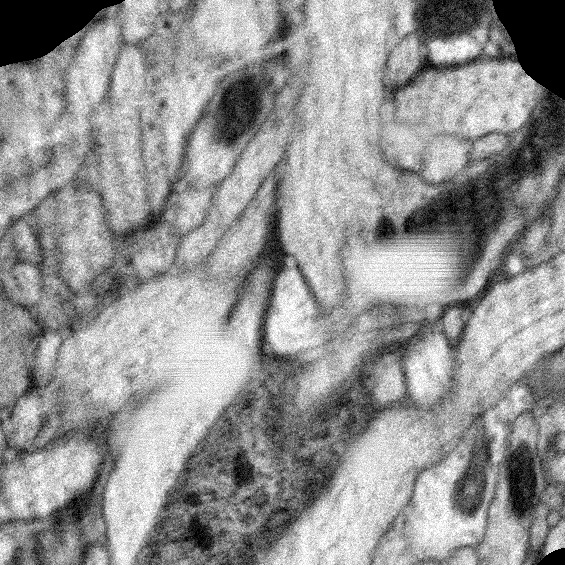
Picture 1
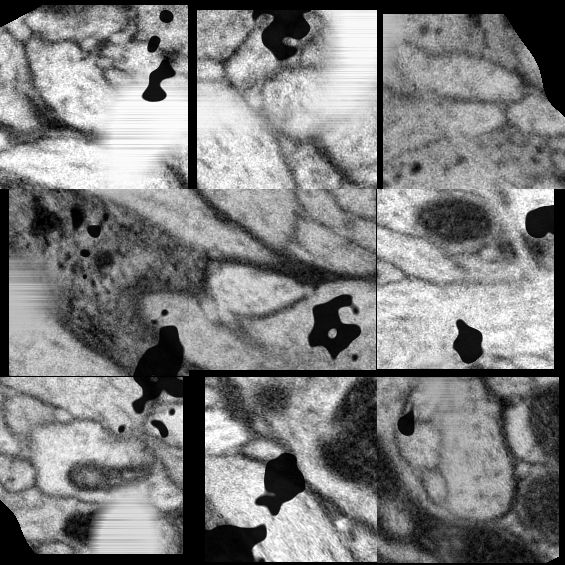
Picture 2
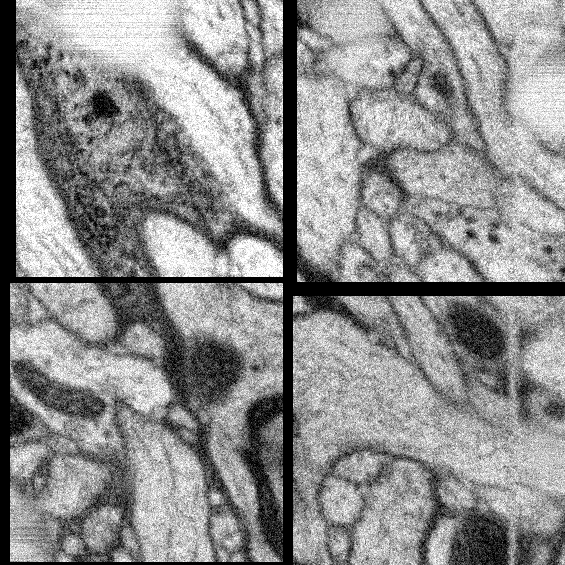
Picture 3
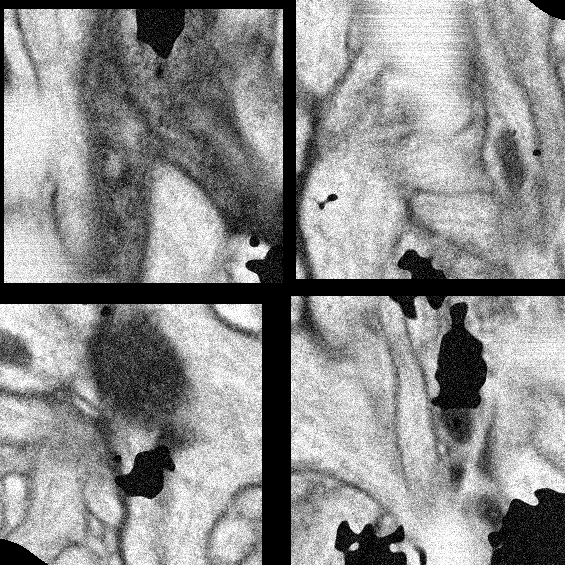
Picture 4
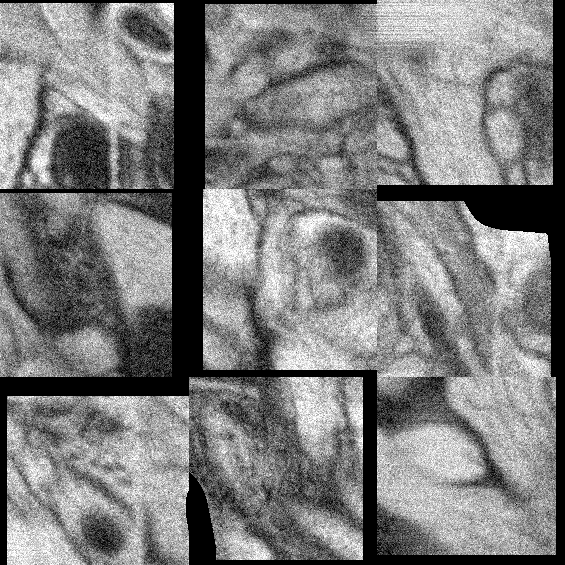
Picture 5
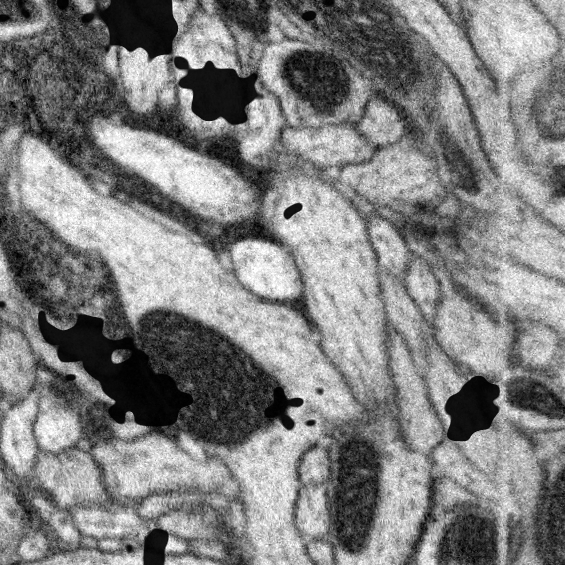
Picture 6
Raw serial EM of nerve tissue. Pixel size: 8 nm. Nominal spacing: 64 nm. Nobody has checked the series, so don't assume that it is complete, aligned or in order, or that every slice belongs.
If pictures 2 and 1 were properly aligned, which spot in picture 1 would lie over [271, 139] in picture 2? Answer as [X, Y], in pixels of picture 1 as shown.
[125, 290]

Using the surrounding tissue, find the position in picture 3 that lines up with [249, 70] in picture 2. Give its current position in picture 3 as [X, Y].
[360, 64]

